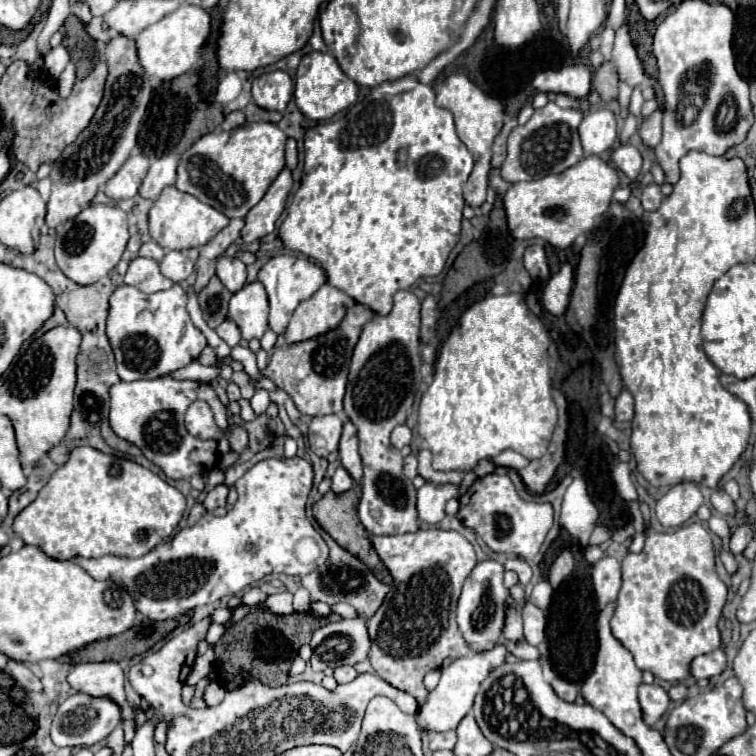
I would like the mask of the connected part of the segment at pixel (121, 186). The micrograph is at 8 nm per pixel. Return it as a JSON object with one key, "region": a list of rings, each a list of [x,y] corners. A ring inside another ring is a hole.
{"region":[[[132,154],[124,166],[106,182],[104,192],[112,200],[124,200],[134,198],[146,172],[150,166],[150,158],[146,154]]]}

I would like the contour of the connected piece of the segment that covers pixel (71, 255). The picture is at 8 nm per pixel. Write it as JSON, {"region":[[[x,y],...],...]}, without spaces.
{"region":[[[90,204],[76,218],[56,228],[56,264],[76,284],[94,284],[122,258],[128,242],[128,216],[118,206]]]}

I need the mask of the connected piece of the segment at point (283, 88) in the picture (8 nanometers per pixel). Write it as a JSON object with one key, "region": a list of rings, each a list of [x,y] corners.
{"region":[[[268,72],[252,82],[252,98],[260,108],[282,112],[292,98],[292,78],[282,72]]]}

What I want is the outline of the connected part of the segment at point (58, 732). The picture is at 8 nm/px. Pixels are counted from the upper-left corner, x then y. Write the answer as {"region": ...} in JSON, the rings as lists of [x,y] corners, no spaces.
{"region":[[[74,694],[74,696],[68,696],[56,716],[54,716],[54,722],[52,722],[52,730],[50,730],[50,736],[52,736],[52,742],[56,746],[92,746],[96,742],[102,742],[106,740],[106,736],[120,724],[122,716],[120,716],[120,706],[114,704],[112,700],[108,698],[92,698],[92,696],[86,696],[86,694]]]}

